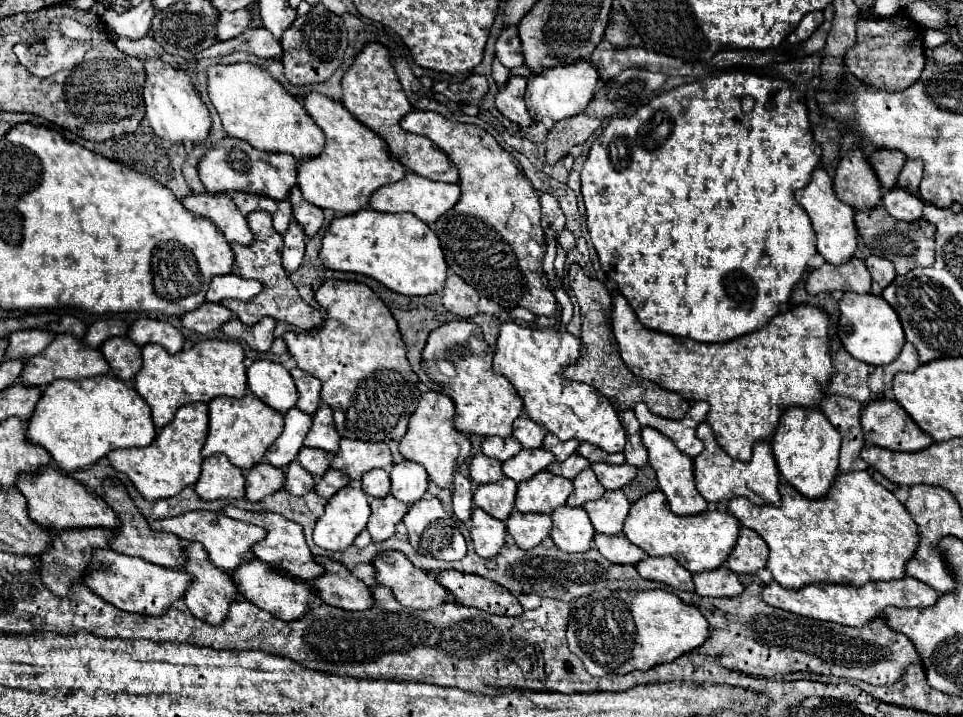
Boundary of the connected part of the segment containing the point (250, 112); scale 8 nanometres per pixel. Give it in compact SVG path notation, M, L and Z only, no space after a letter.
M227 64L211 66L209 98L219 112L227 136L249 142L261 152L287 152L295 160L315 158L325 146L325 134L307 114L307 110L293 98L267 70L255 64Z

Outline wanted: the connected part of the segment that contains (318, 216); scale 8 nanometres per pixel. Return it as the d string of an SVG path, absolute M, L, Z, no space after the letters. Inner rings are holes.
M295 186L289 192L289 202L293 204L293 218L305 228L305 234L311 238L319 232L319 228L323 226L323 210L309 204L307 200L303 200L301 190Z

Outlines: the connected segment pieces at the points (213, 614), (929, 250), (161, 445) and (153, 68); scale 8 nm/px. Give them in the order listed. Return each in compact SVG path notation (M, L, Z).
M189 542L189 544L185 544L185 552L187 552L185 572L189 572L193 576L193 584L189 586L189 590L187 590L183 600L185 600L187 608L191 610L191 614L195 618L201 618L207 624L217 626L227 618L227 610L229 610L231 602L235 602L235 598L239 594L239 588L233 582L231 574L211 566L211 558L207 558L207 550L203 550L203 546L199 546L197 542Z
M879 206L873 210L859 210L855 214L855 226L865 248L875 256L883 256L893 262L897 274L907 274L917 266L931 266L935 260L935 226L925 220L899 222Z
M203 402L185 404L177 410L173 422L163 426L163 430L147 448L115 450L107 454L107 460L117 472L129 476L129 480L135 484L135 488L141 492L143 498L151 502L161 498L171 498L199 480L201 462L203 462L201 448L207 438L207 424L209 424L207 404Z
M159 58L145 60L145 70L147 70L147 82L143 92L145 118L149 120L153 132L159 138L167 138L167 142L205 144L211 130L211 116L203 100L197 96L197 90L187 72L173 68L171 64L165 64Z

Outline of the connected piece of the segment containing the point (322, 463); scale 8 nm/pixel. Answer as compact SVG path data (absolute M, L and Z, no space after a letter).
M301 448L301 452L297 454L297 462L315 478L321 478L329 470L331 458L333 458L331 452L325 452L319 448Z

